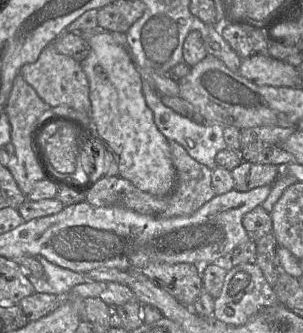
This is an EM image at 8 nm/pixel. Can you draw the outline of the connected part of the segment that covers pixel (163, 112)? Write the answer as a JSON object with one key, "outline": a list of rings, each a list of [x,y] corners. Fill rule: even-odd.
{"outline":[[[143,81],[143,94],[148,107],[153,112],[154,122],[157,128],[167,140],[179,143],[193,159],[207,166],[209,169],[214,170],[217,167],[215,162],[217,153],[228,148],[223,137],[224,127],[220,124],[198,124],[181,116],[164,105],[161,101],[160,94],[146,81]]]}

